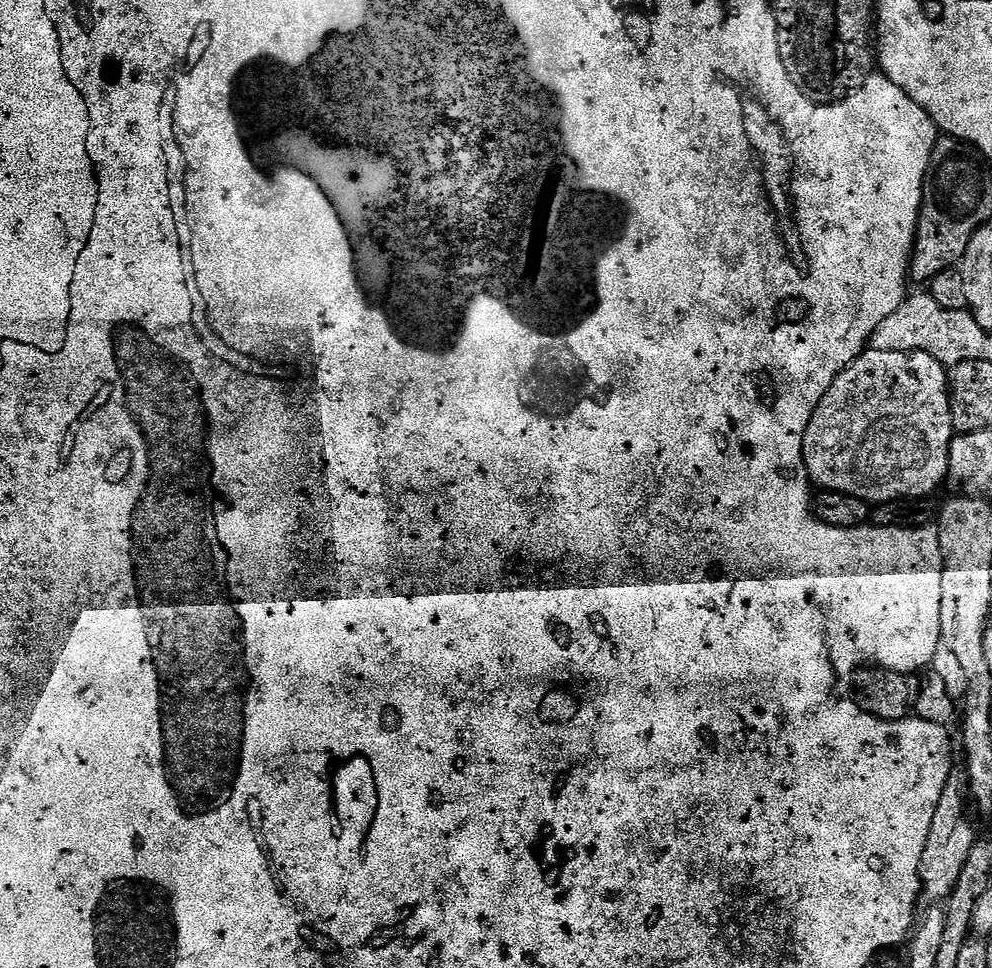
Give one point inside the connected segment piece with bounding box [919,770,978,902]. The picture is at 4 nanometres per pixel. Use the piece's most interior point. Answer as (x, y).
(948, 844)

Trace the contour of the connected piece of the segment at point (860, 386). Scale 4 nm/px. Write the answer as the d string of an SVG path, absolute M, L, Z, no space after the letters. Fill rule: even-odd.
M864 350L834 377L804 433L808 435L808 468L812 468L814 480L828 484L838 494L865 500L870 506L928 498L945 481L948 445L954 435L945 365L925 352Z

